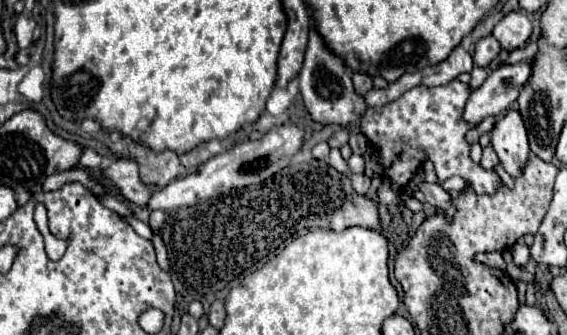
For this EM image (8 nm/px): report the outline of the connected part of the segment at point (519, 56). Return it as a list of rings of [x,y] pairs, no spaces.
[[[530,41],[526,47],[520,47],[520,49],[514,49],[510,55],[508,55],[508,59],[502,63],[502,65],[514,65],[514,63],[524,63],[524,61],[528,61],[528,59],[532,59],[534,55],[536,55],[536,51],[538,51],[538,45],[536,45],[536,41]]]

